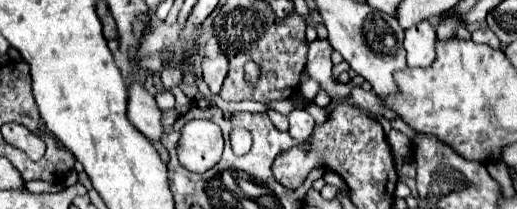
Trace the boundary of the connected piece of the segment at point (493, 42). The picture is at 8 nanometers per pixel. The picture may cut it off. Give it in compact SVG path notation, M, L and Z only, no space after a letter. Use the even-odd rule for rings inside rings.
M482 26L482 28L478 28L478 30L474 30L472 32L472 40L474 42L482 42L482 44L488 44L488 46L492 46L492 48L500 48L500 40L496 38L496 34L488 28L488 26Z

